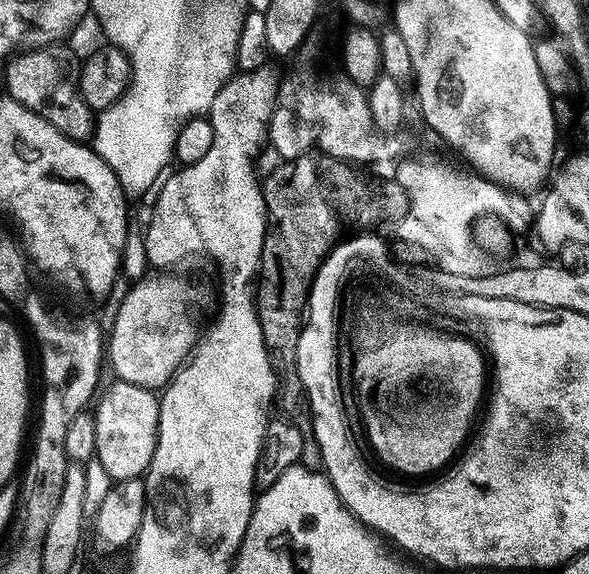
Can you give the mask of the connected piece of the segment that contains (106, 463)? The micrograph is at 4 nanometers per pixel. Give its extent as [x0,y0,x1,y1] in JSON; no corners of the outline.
[93,382,159,482]

